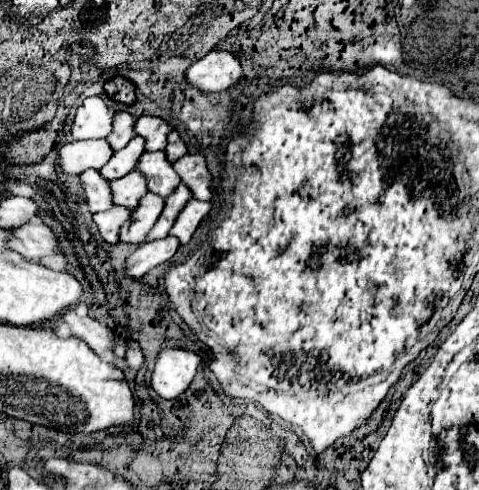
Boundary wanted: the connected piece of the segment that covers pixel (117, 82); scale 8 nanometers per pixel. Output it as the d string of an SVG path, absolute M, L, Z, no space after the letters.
M111 77L107 83L105 83L105 91L111 99L119 101L119 103L125 103L125 105L131 105L135 103L135 85L125 79L125 77Z

